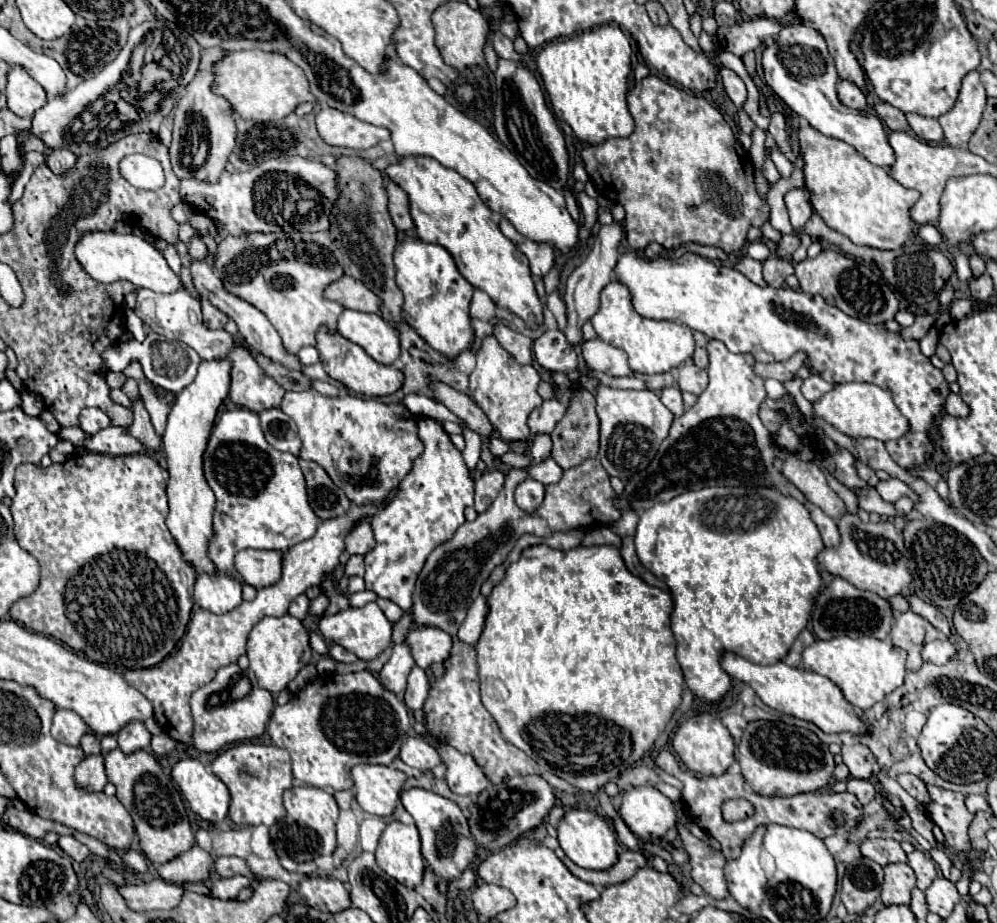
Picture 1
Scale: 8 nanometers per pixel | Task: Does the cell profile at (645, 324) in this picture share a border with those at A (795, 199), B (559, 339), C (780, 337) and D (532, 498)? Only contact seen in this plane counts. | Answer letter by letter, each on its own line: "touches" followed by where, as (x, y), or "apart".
A: apart
B: apart
C: touches (646, 316)
D: apart

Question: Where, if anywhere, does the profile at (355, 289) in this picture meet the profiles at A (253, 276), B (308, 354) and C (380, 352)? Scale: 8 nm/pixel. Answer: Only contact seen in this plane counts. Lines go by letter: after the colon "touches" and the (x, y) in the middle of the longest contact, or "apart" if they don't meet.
A: touches (329, 299)
B: apart
C: touches (360, 310)

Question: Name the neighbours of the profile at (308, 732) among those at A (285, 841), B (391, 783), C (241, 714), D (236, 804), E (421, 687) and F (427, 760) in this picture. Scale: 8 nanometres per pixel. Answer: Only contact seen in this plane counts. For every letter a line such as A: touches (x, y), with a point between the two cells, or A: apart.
A: touches (316, 786)
B: touches (366, 762)
C: touches (269, 719)
D: touches (289, 756)
E: touches (406, 705)
F: touches (403, 743)

